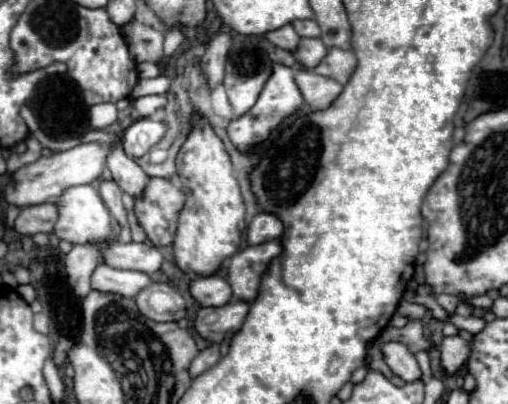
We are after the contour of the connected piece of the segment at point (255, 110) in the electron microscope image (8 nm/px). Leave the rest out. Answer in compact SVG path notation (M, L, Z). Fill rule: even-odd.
M274 65L274 71L264 87L264 91L260 93L256 105L242 117L238 119L232 119L230 125L228 125L228 137L230 141L236 145L236 149L240 153L250 153L256 145L262 145L268 135L290 115L294 115L300 107L304 105L304 97L294 81L294 69L290 67L284 67L284 65Z

